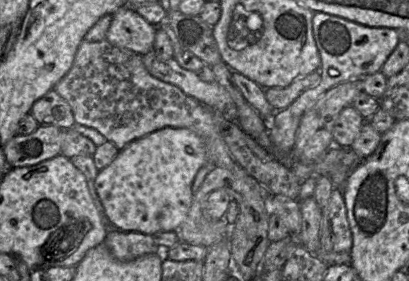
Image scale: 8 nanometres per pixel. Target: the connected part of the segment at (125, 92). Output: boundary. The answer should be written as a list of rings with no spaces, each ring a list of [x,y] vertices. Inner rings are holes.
[[[106,39],[99,42],[83,40],[71,69],[54,89],[69,103],[75,123],[97,130],[119,150],[165,127],[186,128],[203,140],[208,163],[228,169],[240,167],[218,132],[209,106],[153,77],[146,70],[142,56],[116,47]]]

